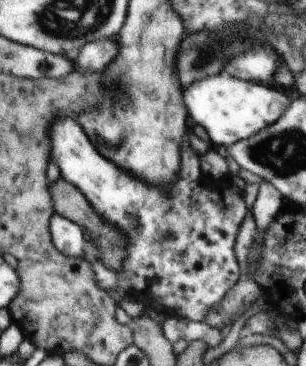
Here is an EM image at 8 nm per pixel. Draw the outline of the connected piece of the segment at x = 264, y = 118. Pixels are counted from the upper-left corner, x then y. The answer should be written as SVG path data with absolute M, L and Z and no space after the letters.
M224 70L215 76L193 82L183 92L185 108L189 108L189 118L195 125L205 129L211 146L219 150L271 127L290 106L289 98L283 92L265 84L255 84L232 77Z

